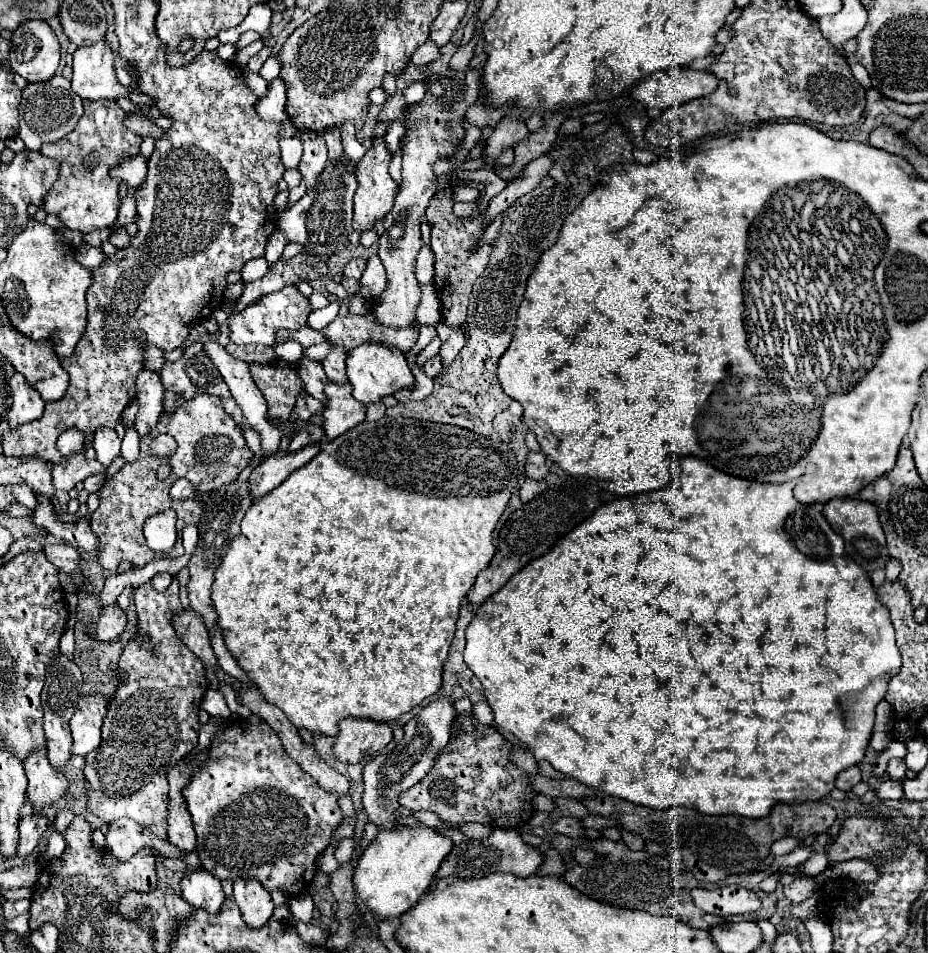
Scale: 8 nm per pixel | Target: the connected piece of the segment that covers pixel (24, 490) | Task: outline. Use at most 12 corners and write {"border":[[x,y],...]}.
{"border":[[14,485],[18,503],[30,509],[38,507],[38,497],[26,485]]}

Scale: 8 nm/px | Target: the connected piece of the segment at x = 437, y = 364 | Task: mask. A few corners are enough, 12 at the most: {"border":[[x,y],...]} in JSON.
{"border":[[440,355],[424,363],[424,373],[434,379],[442,371]]}

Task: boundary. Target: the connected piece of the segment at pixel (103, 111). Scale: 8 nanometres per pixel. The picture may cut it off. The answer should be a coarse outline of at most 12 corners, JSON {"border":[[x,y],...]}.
{"border":[[84,101],[62,141],[44,197],[68,229],[90,233],[116,221],[110,169],[140,153],[116,101]]}

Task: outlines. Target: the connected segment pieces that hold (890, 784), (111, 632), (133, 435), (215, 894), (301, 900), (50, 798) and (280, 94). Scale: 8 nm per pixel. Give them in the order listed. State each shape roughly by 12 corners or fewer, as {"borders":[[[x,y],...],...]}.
{"borders":[[[886,779],[876,791],[878,801],[902,799],[903,785]],[[118,605],[100,611],[92,633],[114,641],[126,631],[126,611]],[[126,429],[122,439],[122,457],[130,459],[130,453],[138,457],[140,443],[134,429]],[[196,869],[182,879],[182,897],[218,913],[224,891],[218,877]],[[296,895],[290,899],[290,911],[298,921],[310,923],[312,897]],[[44,751],[24,761],[28,799],[40,813],[66,795],[68,779]],[[280,77],[256,101],[266,121],[286,121],[286,85]]]}

